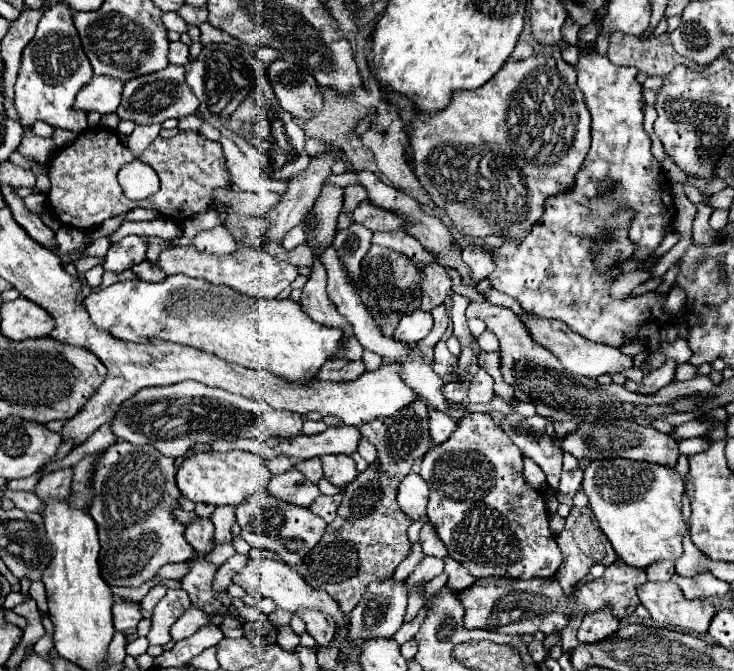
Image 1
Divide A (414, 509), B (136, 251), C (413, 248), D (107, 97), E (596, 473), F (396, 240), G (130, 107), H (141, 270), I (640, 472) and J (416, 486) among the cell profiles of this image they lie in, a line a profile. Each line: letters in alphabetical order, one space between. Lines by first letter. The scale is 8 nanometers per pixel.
A J
B
C F
D
E I
G
H

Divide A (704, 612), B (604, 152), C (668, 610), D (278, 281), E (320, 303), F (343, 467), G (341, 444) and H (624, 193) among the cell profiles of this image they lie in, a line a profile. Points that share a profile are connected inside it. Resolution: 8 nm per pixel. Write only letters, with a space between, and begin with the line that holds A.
A C
B H
D
E
F
G

